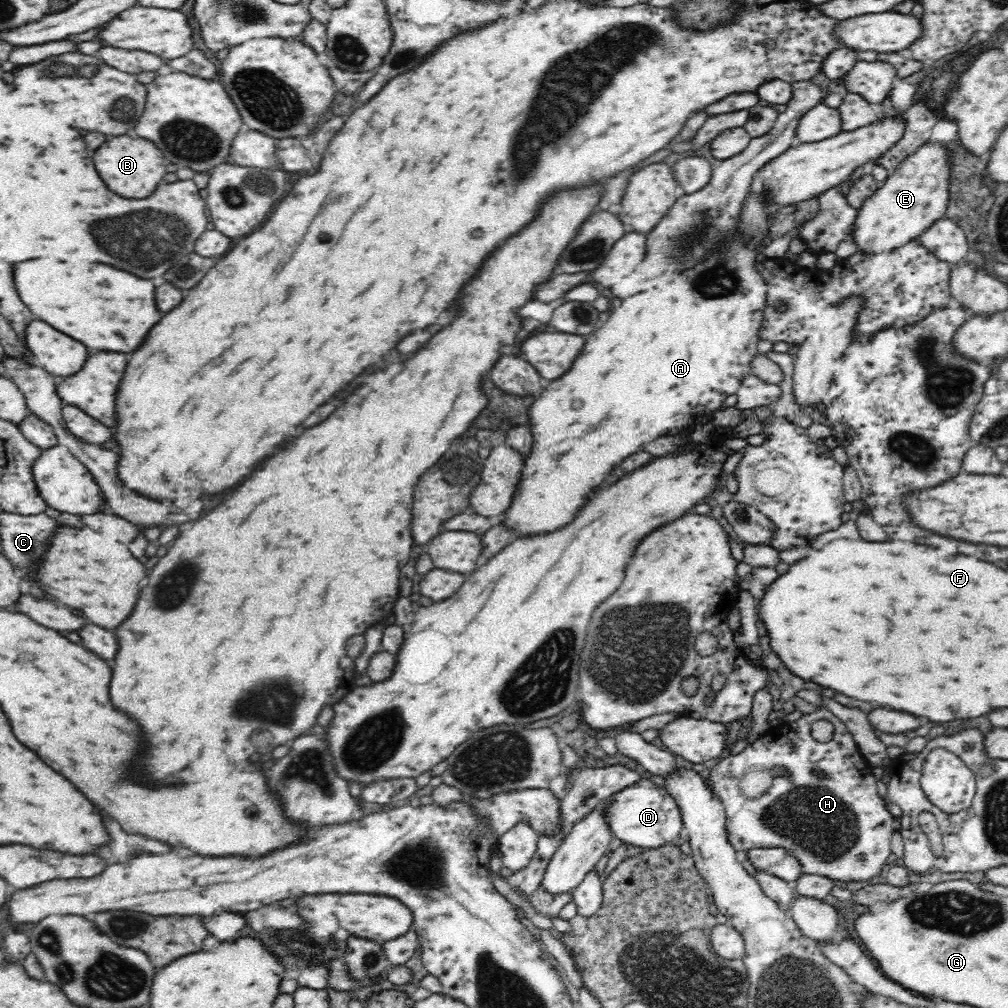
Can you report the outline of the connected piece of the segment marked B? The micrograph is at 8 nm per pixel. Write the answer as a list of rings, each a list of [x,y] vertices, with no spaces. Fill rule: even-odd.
[[[116,136],[104,142],[100,148],[92,150],[92,162],[100,176],[104,178],[104,182],[108,182],[108,186],[112,186],[112,190],[116,190],[118,194],[124,194],[124,198],[144,198],[144,194],[152,194],[152,190],[162,180],[168,184],[178,180],[176,174],[166,175],[162,150],[154,142],[148,142],[144,138]]]

